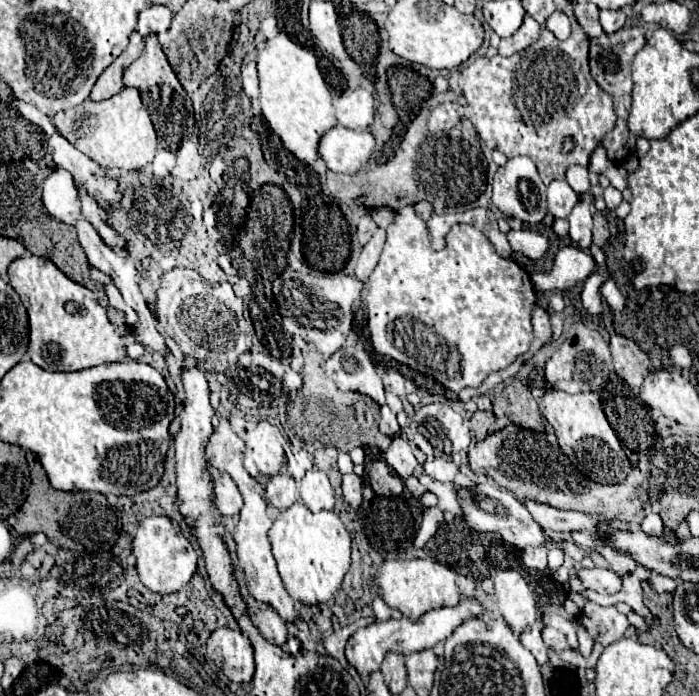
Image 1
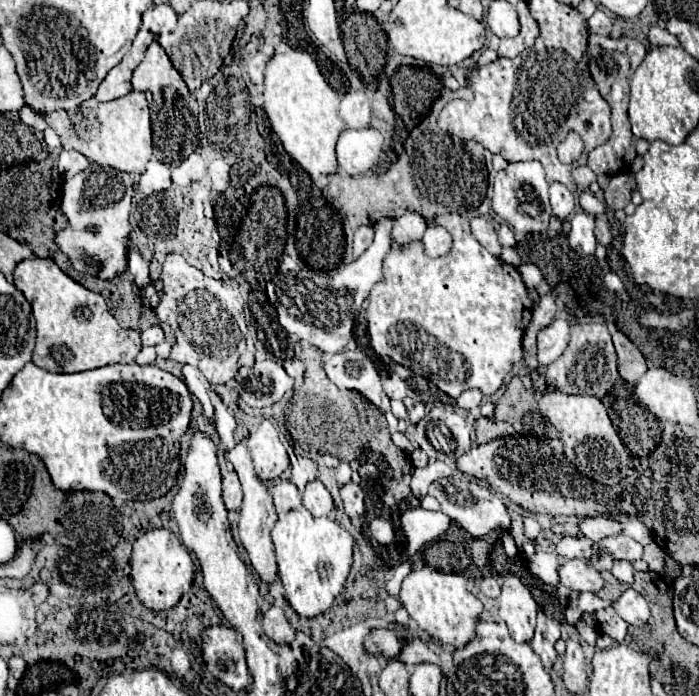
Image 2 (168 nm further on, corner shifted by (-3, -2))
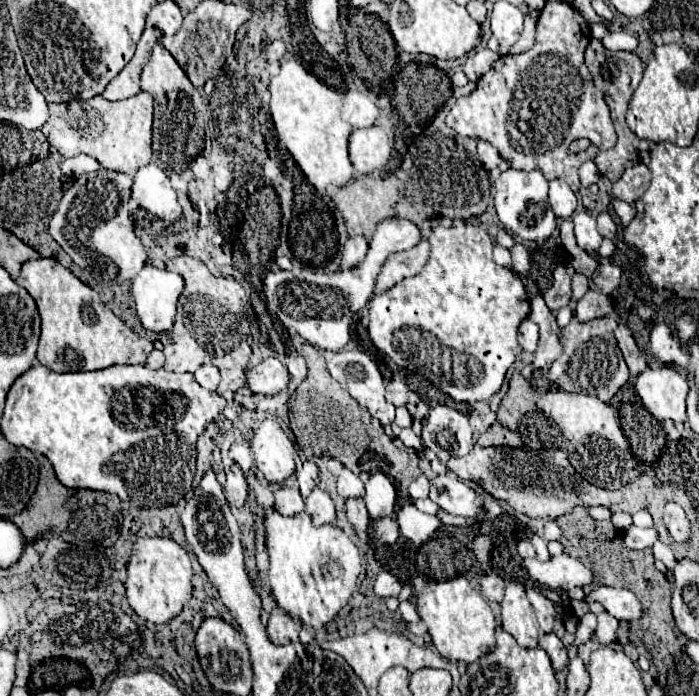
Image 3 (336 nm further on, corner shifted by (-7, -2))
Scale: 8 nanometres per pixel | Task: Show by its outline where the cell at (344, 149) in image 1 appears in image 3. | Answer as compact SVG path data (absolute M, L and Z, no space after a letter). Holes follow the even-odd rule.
M380 127L354 129L348 145L350 161L358 173L372 173L382 169L390 159L388 135Z

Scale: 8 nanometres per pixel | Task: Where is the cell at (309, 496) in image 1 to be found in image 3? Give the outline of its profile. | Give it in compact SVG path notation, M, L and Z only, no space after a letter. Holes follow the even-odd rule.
M316 487L308 499L305 500L305 512L312 517L314 525L324 525L324 523L334 523L336 521L336 509L334 501L328 491Z

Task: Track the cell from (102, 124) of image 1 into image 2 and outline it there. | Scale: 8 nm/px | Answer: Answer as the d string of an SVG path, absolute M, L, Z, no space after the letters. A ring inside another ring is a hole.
M132 91L120 99L100 103L94 97L70 111L46 113L44 121L58 133L66 151L74 149L92 163L112 167L126 173L142 173L152 157L152 129L148 117L148 101L142 91Z

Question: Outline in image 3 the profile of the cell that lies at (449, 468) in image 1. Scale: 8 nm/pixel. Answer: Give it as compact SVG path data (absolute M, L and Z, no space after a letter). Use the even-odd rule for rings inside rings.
M418 475L412 483L410 483L410 497L412 499L420 499L420 497L428 497L428 489L430 489L430 481L426 479L426 475Z

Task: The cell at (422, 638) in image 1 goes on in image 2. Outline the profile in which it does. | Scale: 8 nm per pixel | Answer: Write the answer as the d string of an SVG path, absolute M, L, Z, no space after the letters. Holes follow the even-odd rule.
M376 629L366 639L366 647L370 653L378 653L378 655L384 655L390 659L390 657L396 657L400 653L400 641L404 637L408 637L408 633L404 633L404 631Z

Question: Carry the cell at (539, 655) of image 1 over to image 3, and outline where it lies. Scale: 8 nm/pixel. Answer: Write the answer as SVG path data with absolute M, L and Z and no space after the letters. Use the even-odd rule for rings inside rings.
M554 633L540 635L540 647L550 655L552 667L554 667L556 671L558 671L558 669L564 669L564 665L568 663L566 647L564 647L564 643L562 643Z

